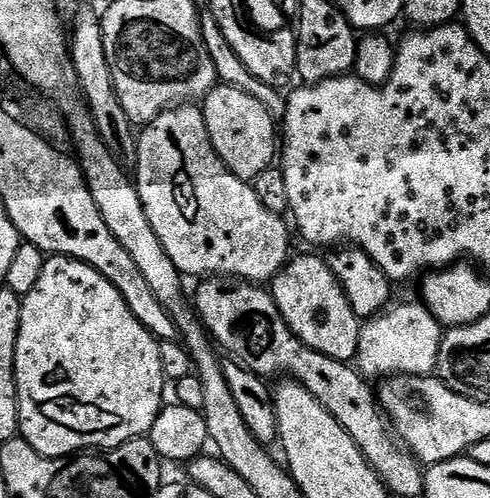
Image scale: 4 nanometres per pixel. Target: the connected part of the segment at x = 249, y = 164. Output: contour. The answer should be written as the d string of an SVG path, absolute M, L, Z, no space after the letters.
M218 84L206 95L200 109L216 152L236 177L253 180L275 161L276 119L256 96L248 96L248 92L240 88Z

